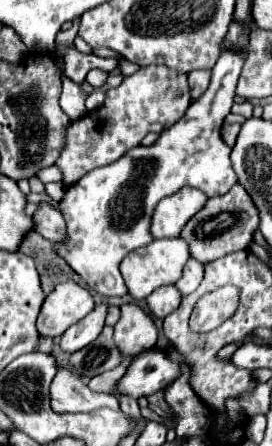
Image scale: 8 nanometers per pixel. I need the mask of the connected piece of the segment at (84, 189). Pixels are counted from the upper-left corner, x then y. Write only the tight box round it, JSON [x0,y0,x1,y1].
[54,51,244,297]

